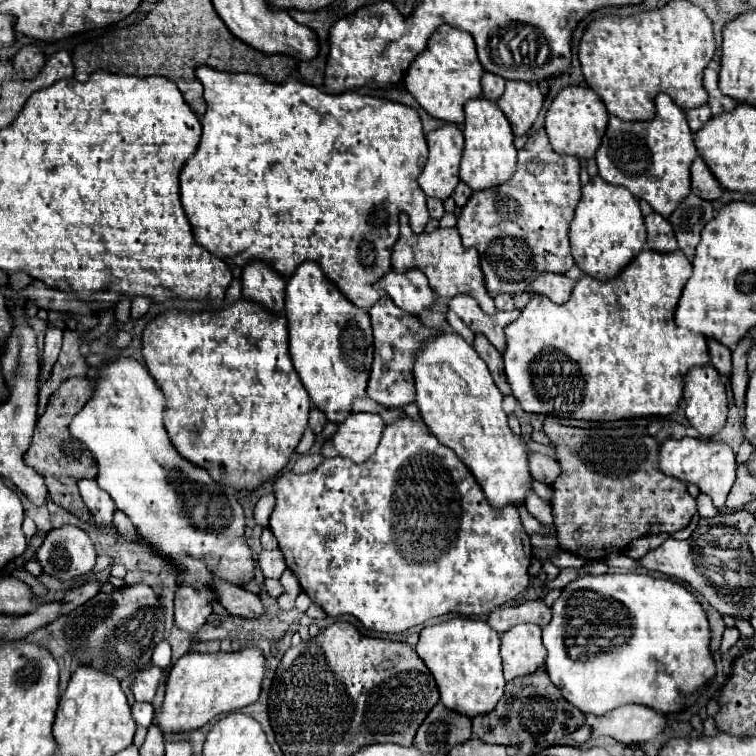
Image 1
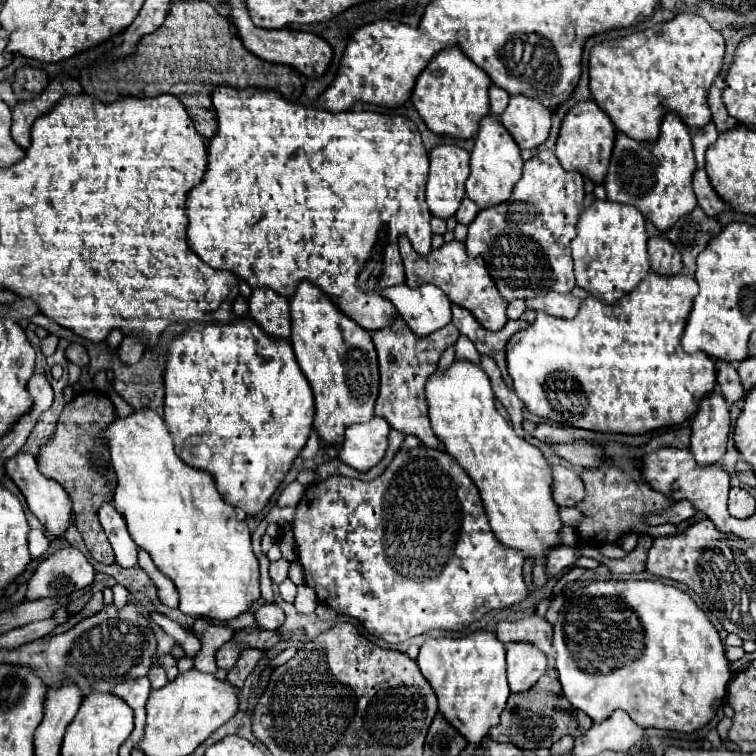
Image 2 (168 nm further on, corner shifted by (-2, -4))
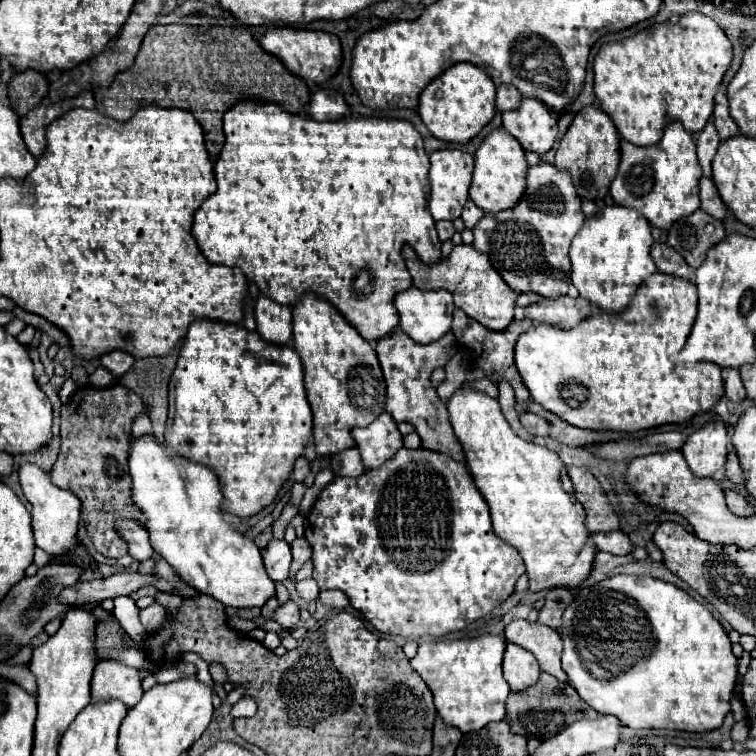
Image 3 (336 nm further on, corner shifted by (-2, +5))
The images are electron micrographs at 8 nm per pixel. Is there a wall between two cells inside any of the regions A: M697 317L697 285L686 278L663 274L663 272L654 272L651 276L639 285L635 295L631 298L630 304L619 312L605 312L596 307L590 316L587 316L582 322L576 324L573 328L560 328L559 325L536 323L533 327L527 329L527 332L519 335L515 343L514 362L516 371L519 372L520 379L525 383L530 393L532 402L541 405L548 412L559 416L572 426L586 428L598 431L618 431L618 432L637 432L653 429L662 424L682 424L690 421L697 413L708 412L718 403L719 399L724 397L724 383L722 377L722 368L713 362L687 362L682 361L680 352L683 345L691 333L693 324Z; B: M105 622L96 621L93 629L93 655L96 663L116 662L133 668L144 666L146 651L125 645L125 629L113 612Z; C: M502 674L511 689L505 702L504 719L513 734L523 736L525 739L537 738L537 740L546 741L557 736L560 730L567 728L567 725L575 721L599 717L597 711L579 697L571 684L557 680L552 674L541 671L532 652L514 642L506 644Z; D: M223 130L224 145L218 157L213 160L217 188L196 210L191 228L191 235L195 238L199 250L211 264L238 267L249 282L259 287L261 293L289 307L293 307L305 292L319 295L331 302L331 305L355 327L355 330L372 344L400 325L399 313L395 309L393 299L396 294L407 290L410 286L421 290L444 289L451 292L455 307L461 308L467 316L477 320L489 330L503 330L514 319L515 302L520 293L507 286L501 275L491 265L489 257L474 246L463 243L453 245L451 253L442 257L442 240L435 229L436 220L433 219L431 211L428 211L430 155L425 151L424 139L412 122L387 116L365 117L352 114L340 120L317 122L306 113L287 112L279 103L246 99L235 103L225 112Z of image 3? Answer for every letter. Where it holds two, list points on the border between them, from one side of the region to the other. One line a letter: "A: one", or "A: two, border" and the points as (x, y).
A: one
B: one
C: two, border (542, 671), (534, 683), (523, 690), (511, 691)
D: two, border (442, 257), (433, 263), (426, 263), (405, 243), (400, 254), (412, 285)

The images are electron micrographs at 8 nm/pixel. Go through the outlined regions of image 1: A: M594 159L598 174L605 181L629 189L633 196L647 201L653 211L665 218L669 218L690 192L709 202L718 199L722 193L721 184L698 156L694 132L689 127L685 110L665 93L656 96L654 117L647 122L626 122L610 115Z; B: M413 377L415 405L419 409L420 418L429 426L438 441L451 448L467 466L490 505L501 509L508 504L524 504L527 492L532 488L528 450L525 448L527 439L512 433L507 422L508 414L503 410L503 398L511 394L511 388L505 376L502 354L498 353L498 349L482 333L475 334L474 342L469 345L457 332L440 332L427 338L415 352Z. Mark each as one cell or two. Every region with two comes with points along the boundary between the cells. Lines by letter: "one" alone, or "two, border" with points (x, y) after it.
A: two, border (697, 155), (689, 167), (690, 188), (692, 191)
B: two, border (472, 343), (474, 350), (486, 364), (494, 384), (504, 395)

